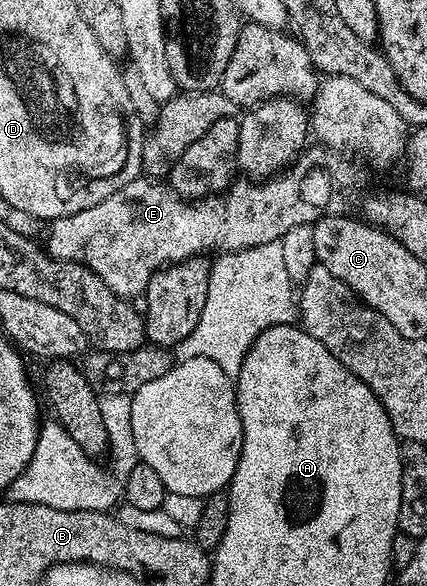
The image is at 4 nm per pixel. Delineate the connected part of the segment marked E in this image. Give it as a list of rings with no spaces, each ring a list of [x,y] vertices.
[[[322,143],[312,144],[310,147],[304,148],[303,152],[291,162],[290,166],[263,180],[259,179],[236,179],[231,182],[229,188],[222,195],[212,195],[199,200],[184,199],[175,194],[175,190],[170,184],[161,182],[159,179],[152,179],[147,175],[140,175],[134,181],[125,183],[125,187],[121,187],[121,191],[113,191],[113,195],[109,195],[109,199],[101,199],[101,203],[97,203],[97,207],[85,207],[85,211],[77,211],[68,217],[57,217],[50,222],[51,230],[47,233],[47,242],[45,248],[51,257],[55,257],[59,261],[76,261],[79,265],[89,267],[94,271],[105,283],[105,287],[109,287],[109,291],[113,291],[118,297],[126,297],[128,299],[142,298],[147,291],[147,284],[154,273],[158,273],[160,269],[177,261],[187,261],[191,257],[197,257],[206,254],[206,249],[211,255],[222,255],[224,253],[236,253],[242,249],[249,247],[257,247],[261,243],[271,243],[278,241],[285,235],[285,231],[289,231],[289,227],[297,227],[298,225],[312,226],[316,221],[328,215],[343,215],[348,212],[347,196],[351,193],[351,188],[359,181],[359,173],[346,161],[344,154],[339,151],[329,151],[328,146]]]

